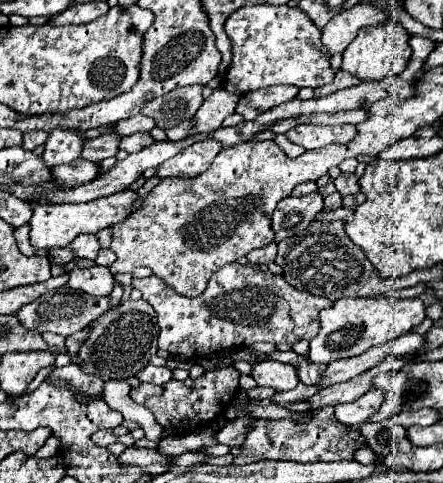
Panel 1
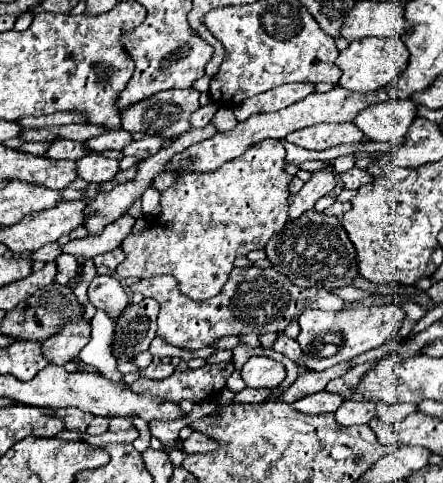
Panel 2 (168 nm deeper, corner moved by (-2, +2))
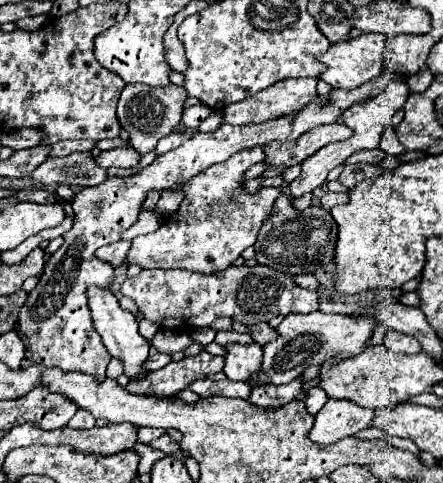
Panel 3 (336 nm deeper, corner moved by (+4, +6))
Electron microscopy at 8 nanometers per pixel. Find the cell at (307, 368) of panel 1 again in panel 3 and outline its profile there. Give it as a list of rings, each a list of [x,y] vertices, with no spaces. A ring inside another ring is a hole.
[[[254,323],[248,325],[248,333],[254,341],[258,341],[260,345],[264,345],[264,341],[272,341],[272,337],[276,337],[276,331],[268,327],[268,323]]]

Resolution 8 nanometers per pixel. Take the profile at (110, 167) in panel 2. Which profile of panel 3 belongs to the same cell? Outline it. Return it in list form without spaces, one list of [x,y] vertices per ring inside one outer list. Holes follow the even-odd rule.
[[[122,145],[118,149],[112,151],[102,151],[96,157],[96,163],[100,167],[124,167],[124,169],[132,169],[140,163],[140,153],[136,153],[136,149],[132,149],[130,145]]]

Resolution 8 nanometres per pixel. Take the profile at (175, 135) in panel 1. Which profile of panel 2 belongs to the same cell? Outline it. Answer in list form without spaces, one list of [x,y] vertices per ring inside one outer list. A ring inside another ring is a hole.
[[[156,133],[156,135],[146,135],[144,139],[132,141],[122,153],[124,153],[124,155],[134,155],[134,157],[140,157],[140,159],[146,159],[146,157],[158,153],[160,147],[162,147],[166,141],[170,141],[170,139],[168,139],[168,137],[162,137],[162,135],[158,135],[158,133]]]

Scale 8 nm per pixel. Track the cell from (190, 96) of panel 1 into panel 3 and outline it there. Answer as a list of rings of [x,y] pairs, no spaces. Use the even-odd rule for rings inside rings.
[[[132,83],[126,85],[120,93],[118,99],[118,121],[120,127],[130,135],[130,145],[138,151],[138,153],[148,153],[156,147],[156,143],[166,137],[168,133],[172,133],[172,129],[180,123],[182,119],[182,105],[186,101],[186,93],[184,87],[178,85],[166,85],[166,87],[150,87],[150,85],[142,85],[142,83]]]

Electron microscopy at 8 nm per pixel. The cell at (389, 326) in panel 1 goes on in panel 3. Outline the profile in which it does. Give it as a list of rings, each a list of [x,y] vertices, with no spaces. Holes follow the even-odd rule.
[[[320,311],[306,315],[288,315],[276,327],[278,337],[266,343],[262,357],[262,371],[250,377],[252,385],[280,385],[290,383],[302,375],[310,365],[322,365],[330,359],[348,359],[360,353],[370,339],[376,321],[372,317],[350,317],[350,315],[326,315]]]

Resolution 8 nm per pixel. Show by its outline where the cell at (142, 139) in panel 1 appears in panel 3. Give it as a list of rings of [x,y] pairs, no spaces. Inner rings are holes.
[[[58,141],[50,147],[50,157],[66,157],[74,151],[92,151],[96,141]]]

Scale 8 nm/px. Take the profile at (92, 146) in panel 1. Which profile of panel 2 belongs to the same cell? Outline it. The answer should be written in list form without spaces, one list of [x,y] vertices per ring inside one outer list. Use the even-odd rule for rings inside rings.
[[[58,139],[52,143],[52,147],[48,149],[48,157],[50,159],[72,159],[78,161],[84,155],[88,155],[88,147],[82,141],[70,141],[70,139]]]

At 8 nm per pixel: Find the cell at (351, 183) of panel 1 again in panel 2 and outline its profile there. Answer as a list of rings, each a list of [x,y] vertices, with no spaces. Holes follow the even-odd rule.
[[[352,167],[350,171],[342,173],[340,179],[342,179],[342,183],[344,183],[346,189],[358,189],[358,187],[362,187],[362,185],[366,185],[366,183],[372,181],[372,177],[364,169],[358,169],[358,167]]]

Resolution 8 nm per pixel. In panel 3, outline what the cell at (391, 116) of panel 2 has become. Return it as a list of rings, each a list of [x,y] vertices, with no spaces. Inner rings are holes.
[[[388,129],[388,131],[384,133],[380,147],[382,147],[382,151],[388,153],[388,155],[402,155],[402,153],[404,153],[404,147],[400,145],[394,129]]]

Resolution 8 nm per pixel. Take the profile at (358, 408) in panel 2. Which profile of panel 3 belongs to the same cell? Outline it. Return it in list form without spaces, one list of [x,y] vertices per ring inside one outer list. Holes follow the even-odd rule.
[[[326,401],[326,405],[316,415],[308,437],[318,445],[330,445],[342,437],[350,437],[356,431],[370,427],[372,417],[372,409],[358,407],[350,401]]]

